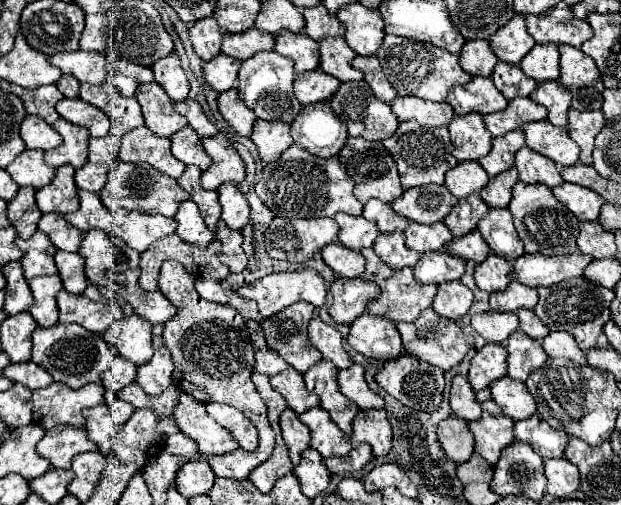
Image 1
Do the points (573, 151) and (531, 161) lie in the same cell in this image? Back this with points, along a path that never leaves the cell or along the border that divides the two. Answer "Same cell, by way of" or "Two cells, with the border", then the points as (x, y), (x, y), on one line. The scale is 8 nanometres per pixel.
Two cells, with the border (526, 147), (553, 160), (560, 167)

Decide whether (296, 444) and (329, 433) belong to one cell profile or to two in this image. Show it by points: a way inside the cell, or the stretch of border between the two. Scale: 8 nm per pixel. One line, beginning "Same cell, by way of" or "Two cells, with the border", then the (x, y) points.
Two cells, with the border (298, 415), (299, 420), (303, 424), (305, 424), (305, 426), (307, 426), (307, 428), (309, 428), (310, 430), (310, 447)

